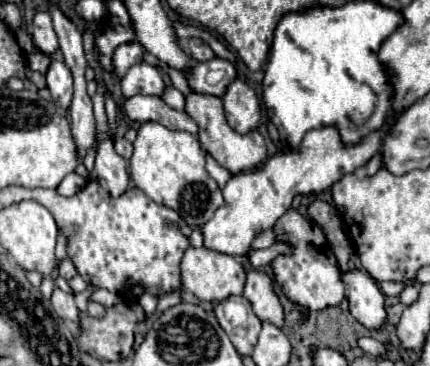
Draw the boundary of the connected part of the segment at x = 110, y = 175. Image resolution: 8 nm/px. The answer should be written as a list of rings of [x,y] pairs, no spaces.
[[[104,137],[98,141],[96,163],[94,163],[92,175],[114,197],[128,189],[130,177],[126,171],[126,161],[114,151],[110,137]]]

